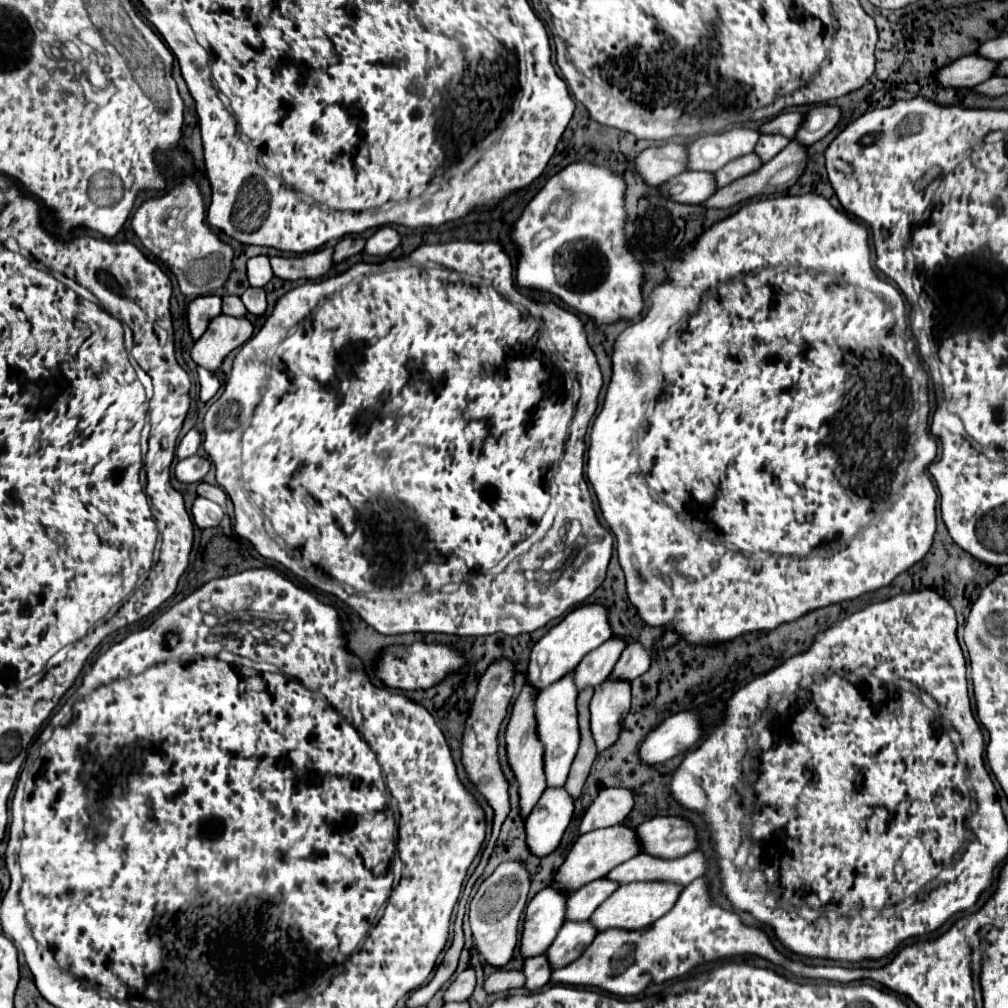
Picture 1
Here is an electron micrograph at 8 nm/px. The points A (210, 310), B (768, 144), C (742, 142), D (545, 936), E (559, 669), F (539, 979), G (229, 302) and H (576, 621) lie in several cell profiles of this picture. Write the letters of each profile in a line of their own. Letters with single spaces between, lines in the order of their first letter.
A
B
C
D
E H
F
G

